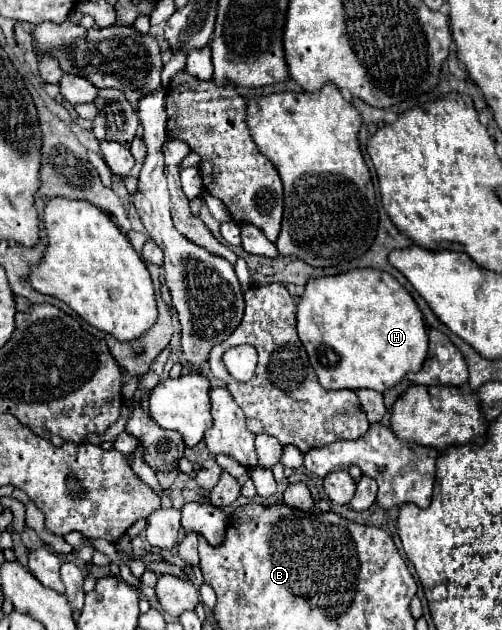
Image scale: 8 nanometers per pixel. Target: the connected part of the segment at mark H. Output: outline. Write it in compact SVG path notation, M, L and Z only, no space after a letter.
M352 269L334 277L310 279L298 303L298 335L324 389L374 389L384 393L396 387L406 373L416 373L428 353L428 333L414 297L390 273L378 269Z

